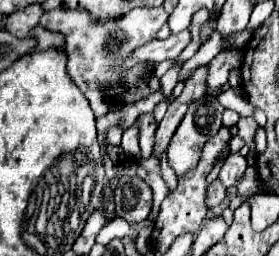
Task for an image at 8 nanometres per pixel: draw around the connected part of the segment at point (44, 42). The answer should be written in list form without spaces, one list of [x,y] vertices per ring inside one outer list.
[[[35,26],[31,36],[37,40],[37,48],[39,50],[47,50],[47,48],[63,48],[63,38],[57,32],[47,32],[41,26]]]

